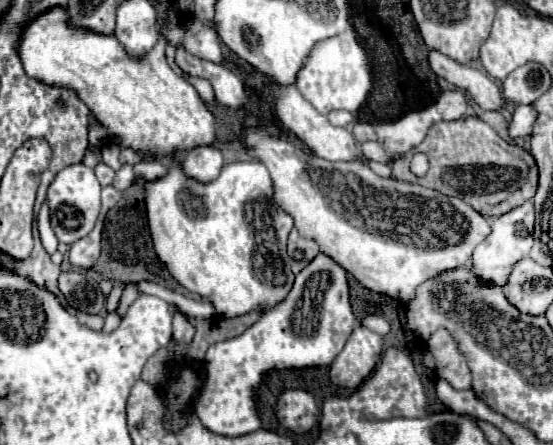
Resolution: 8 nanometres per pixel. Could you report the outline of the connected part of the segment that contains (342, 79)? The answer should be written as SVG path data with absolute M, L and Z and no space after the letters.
M349 25L343 33L315 43L307 63L297 71L295 85L321 115L327 115L333 109L357 113L373 89L373 71L369 51L359 39L355 27Z

